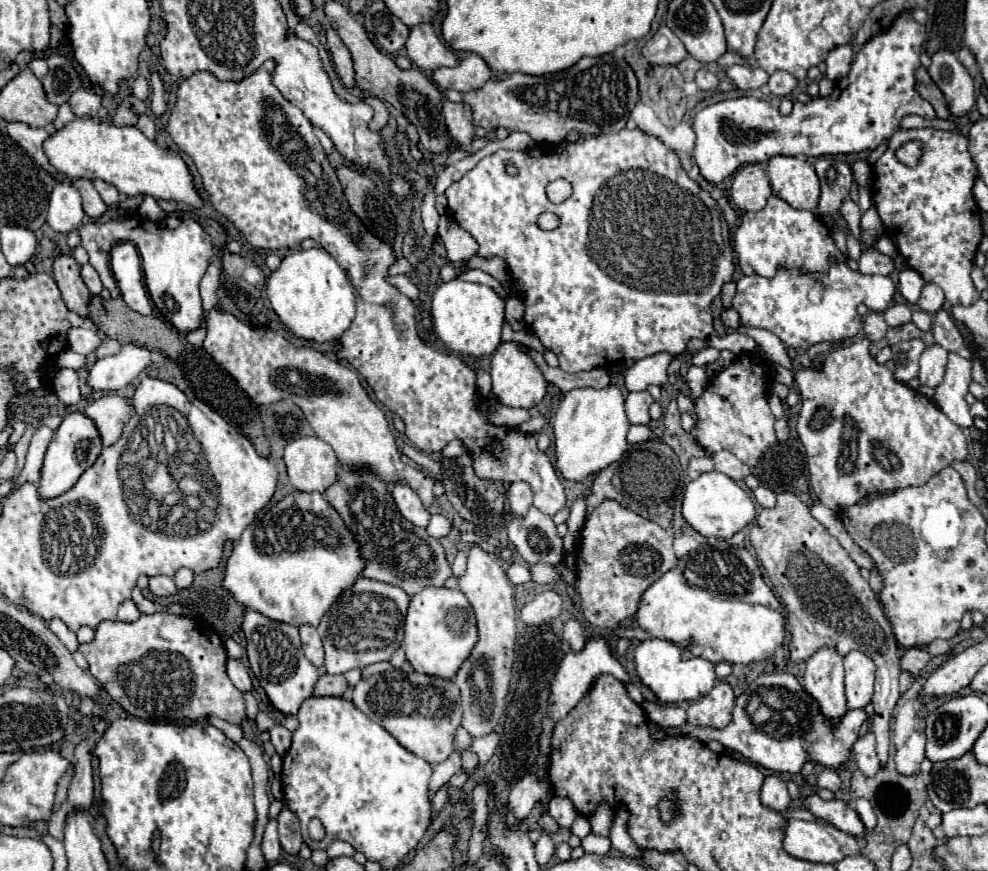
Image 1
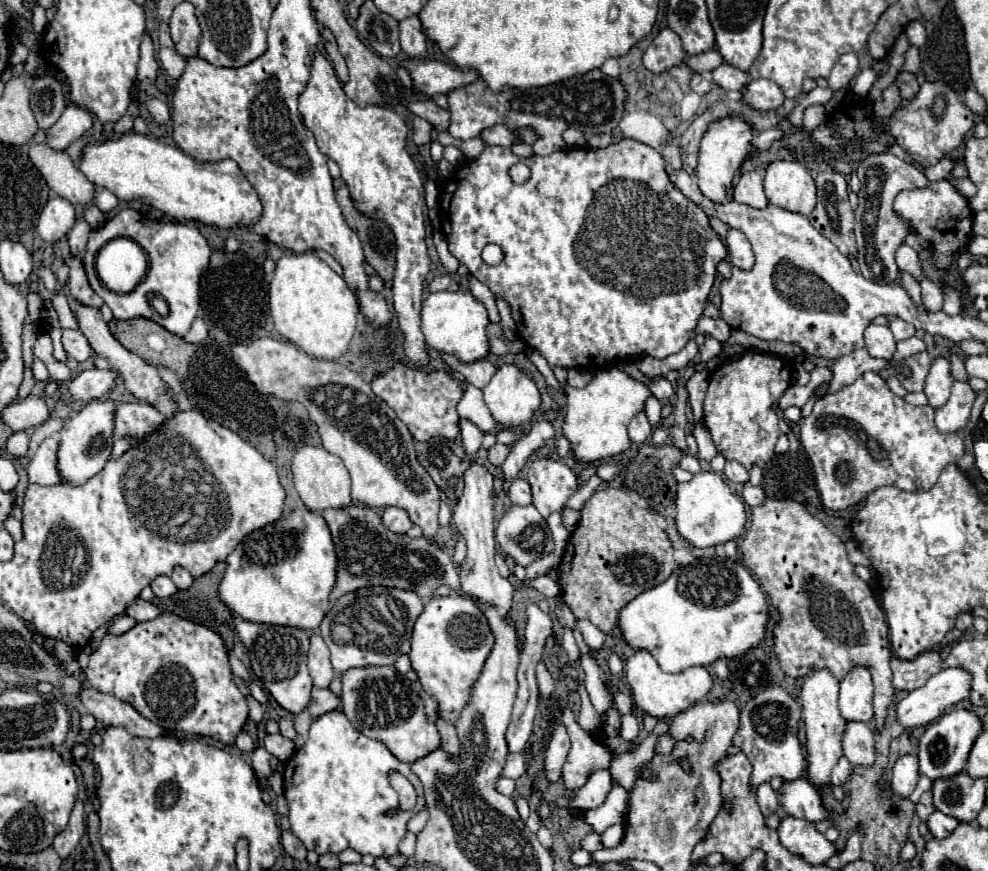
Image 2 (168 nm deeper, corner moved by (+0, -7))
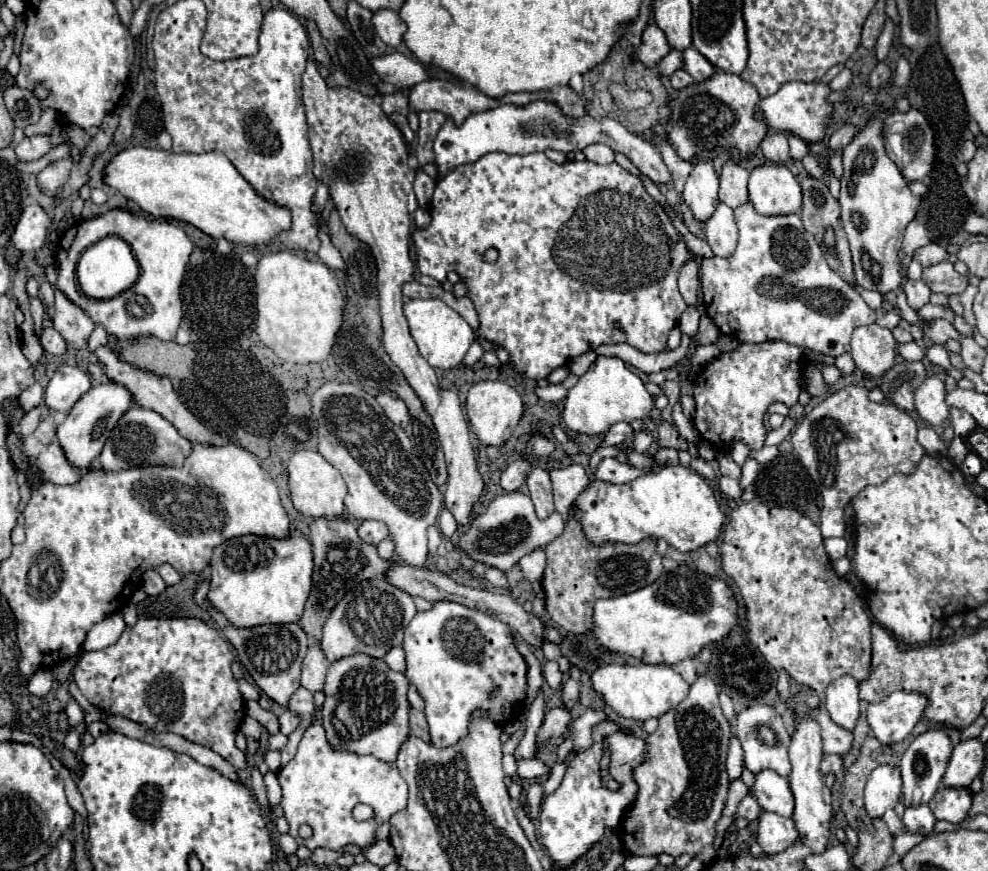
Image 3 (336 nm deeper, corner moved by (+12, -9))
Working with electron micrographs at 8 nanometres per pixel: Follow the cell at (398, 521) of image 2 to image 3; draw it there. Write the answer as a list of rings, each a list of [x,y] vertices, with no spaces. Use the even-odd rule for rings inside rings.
[[[363,521],[359,525],[359,535],[361,535],[361,539],[365,539],[365,543],[377,545],[389,535],[389,529],[381,521]]]

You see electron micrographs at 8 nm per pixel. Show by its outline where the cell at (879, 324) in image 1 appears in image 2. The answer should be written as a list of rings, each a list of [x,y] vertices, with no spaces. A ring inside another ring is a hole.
[[[869,325],[865,329],[865,345],[871,357],[891,359],[895,353],[895,339],[889,327],[883,325]]]

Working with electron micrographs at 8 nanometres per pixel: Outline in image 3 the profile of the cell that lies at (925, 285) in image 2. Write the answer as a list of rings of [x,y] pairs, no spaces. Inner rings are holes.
[[[907,279],[905,285],[903,285],[903,291],[907,293],[907,303],[913,307],[913,309],[919,309],[923,307],[925,303],[929,303],[929,297],[931,297],[931,289],[925,281],[913,281],[913,279]]]

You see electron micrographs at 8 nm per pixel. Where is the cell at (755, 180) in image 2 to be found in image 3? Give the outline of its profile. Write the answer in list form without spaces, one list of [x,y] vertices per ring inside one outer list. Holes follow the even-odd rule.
[[[729,161],[723,165],[723,173],[721,173],[721,187],[719,187],[719,201],[725,203],[727,207],[735,209],[743,203],[749,201],[749,193],[747,193],[747,179],[749,179],[749,171],[743,169],[741,165]]]

